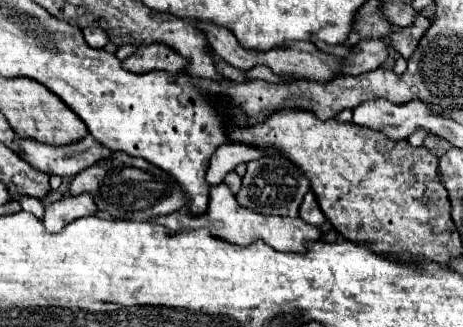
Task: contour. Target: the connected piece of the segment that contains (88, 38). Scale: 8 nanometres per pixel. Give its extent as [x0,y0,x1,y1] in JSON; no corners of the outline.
[83,28,109,48]

